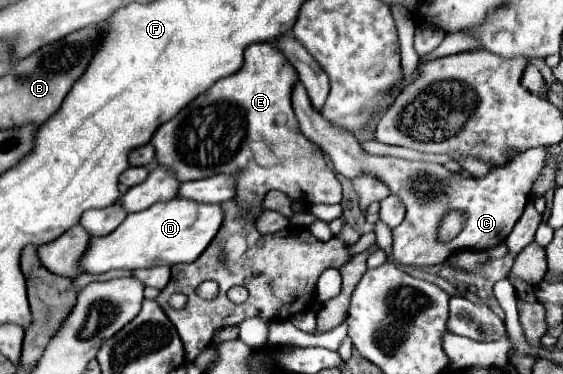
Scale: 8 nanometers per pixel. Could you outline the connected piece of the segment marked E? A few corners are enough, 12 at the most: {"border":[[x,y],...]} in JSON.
{"border":[[270,42],[154,132],[180,182],[236,174],[256,222],[280,190],[338,204]]}

